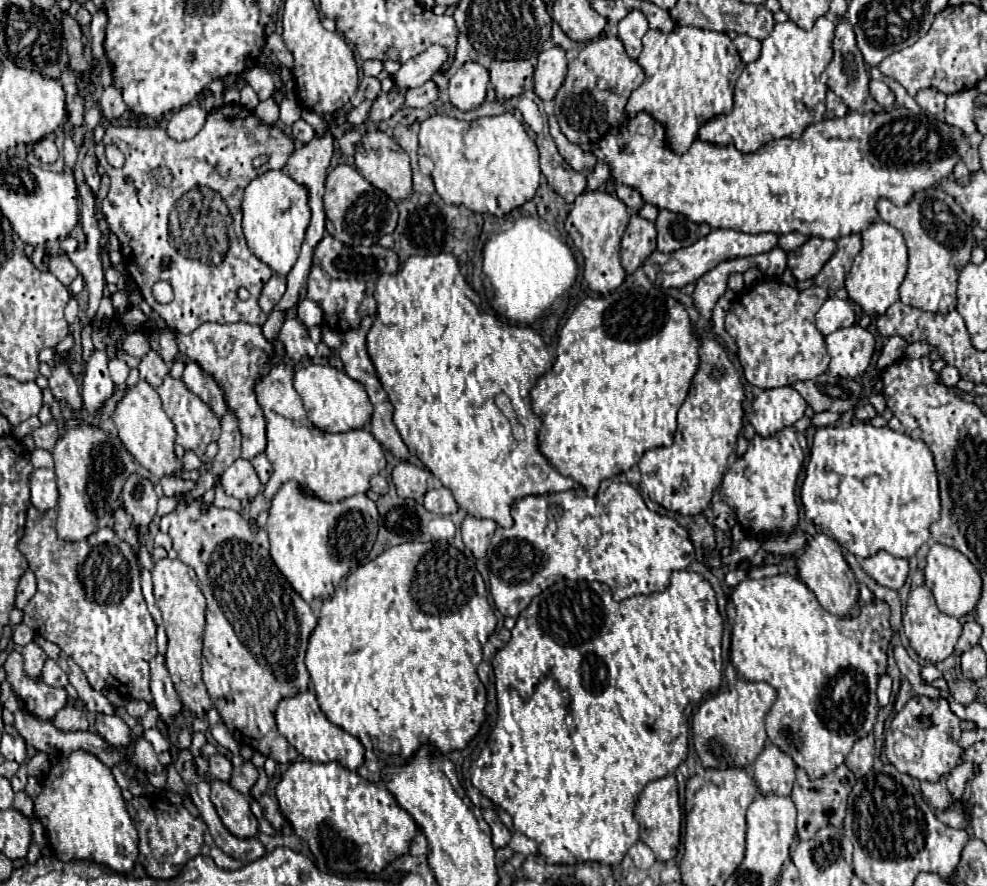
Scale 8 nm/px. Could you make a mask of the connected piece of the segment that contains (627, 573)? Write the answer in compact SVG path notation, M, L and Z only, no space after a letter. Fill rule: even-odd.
M603 480L595 498L589 498L583 488L543 496L525 496L513 504L511 516L513 526L497 528L487 552L491 598L497 610L511 618L517 618L539 592L565 578L609 584L613 590L613 600L621 602L635 594L647 596L653 592L663 592L671 572L685 570L695 560L695 550L687 530L675 518L651 512L641 494L625 482Z

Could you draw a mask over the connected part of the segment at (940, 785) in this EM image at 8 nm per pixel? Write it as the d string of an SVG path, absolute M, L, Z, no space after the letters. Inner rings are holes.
M943 776L937 782L921 782L921 790L925 794L925 798L931 802L931 806L935 808L949 808L949 800L947 800L947 776Z

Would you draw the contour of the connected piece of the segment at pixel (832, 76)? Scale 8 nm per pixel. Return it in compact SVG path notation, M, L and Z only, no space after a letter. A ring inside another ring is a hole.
M843 18L837 22L837 28L835 28L835 40L833 40L833 60L831 64L827 66L825 74L827 74L827 86L845 102L845 106L851 110L851 112L859 112L859 114L865 114L865 112L875 112L875 114L881 114L883 108L875 102L875 98L871 98L871 92L869 92L869 74L867 74L867 64L863 60L863 54L859 52L857 48L857 42L855 42L855 34L853 34L853 28L849 26L849 22Z

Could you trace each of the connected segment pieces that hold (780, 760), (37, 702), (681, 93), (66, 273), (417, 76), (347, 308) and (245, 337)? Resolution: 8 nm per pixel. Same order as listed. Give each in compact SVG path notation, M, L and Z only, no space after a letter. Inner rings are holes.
M767 742L763 752L753 762L753 778L759 792L775 792L779 796L789 796L795 782L795 762L775 744Z
M11 652L3 664L7 680L15 694L25 704L25 710L41 720L53 720L53 716L67 704L67 692L63 688L51 688L45 682L29 680L23 674L23 658L19 652Z
M683 26L673 32L649 30L643 36L643 52L637 62L645 70L645 82L633 90L625 106L625 118L647 112L663 122L667 142L677 154L689 150L705 122L721 114L731 114L733 88L745 68L727 34L695 26Z
M53 256L49 262L47 262L51 274L55 274L59 278L61 284L69 286L73 282L73 278L79 274L77 268L71 264L71 260L67 256Z
M433 44L429 46L425 52L421 52L419 56L407 60L401 70L397 72L397 82L403 88L417 88L421 84L425 84L427 80L433 78L433 74L441 72L443 64L449 60L447 56L447 48Z
M325 236L315 254L313 254L313 266L311 266L311 274L309 274L309 282L307 282L307 298L315 300L323 312L325 312L325 320L327 324L335 330L335 332L345 332L349 328L359 326L363 316L375 316L375 298L373 298L373 284L379 278L381 272L395 272L397 266L391 266L393 252L383 248L383 270L379 270L377 266L377 258L373 254L363 254L339 240L335 240L333 236Z
M237 322L235 326L203 324L187 336L177 334L177 344L179 344L179 354L183 354L189 360L195 360L205 372L213 374L213 378L225 392L227 406L233 408L233 412L237 414L239 430L243 434L241 456L245 460L253 460L257 454L265 452L265 418L251 390L255 378L259 378L259 374L267 370L267 354L271 354L273 350L273 346L263 338L261 326L251 326L243 322Z

